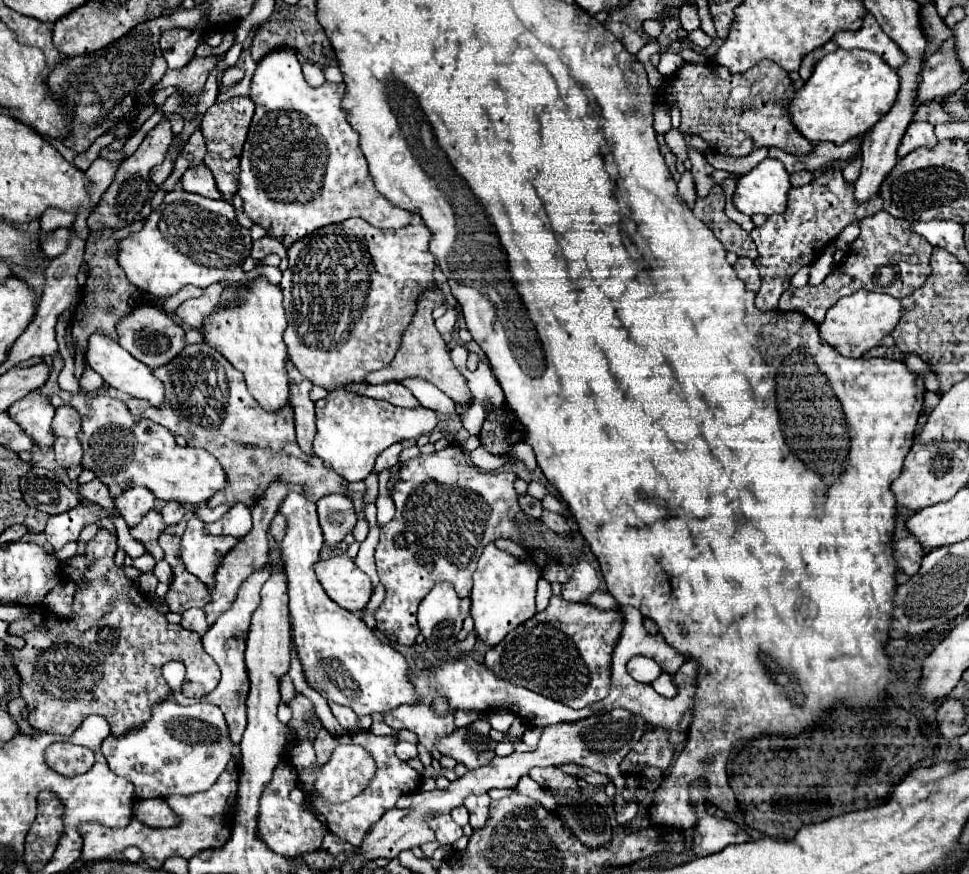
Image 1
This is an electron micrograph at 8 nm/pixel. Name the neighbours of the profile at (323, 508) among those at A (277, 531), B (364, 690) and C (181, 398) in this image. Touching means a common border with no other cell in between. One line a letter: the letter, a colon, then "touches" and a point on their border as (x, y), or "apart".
A: apart
B: touches (319, 523)
C: touches (333, 493)

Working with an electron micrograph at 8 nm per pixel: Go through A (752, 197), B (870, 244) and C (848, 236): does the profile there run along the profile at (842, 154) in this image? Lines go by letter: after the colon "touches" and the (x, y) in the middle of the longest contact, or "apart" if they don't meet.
A: touches (780, 162)
B: apart
C: apart

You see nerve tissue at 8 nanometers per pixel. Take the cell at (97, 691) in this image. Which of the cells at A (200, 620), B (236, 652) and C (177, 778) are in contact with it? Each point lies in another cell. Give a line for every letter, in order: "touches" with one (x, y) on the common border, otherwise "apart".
A: touches (190, 630)
B: touches (216, 664)
C: touches (143, 724)

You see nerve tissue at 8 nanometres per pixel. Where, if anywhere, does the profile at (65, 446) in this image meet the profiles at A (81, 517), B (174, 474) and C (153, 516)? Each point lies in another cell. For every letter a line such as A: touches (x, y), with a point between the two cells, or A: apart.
A: apart
B: touches (82, 448)
C: apart

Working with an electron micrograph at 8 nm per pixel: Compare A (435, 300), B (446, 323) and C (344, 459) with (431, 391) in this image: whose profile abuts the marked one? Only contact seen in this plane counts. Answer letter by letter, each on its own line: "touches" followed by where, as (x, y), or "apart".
A: touches (432, 384)
B: apart
C: touches (430, 410)

